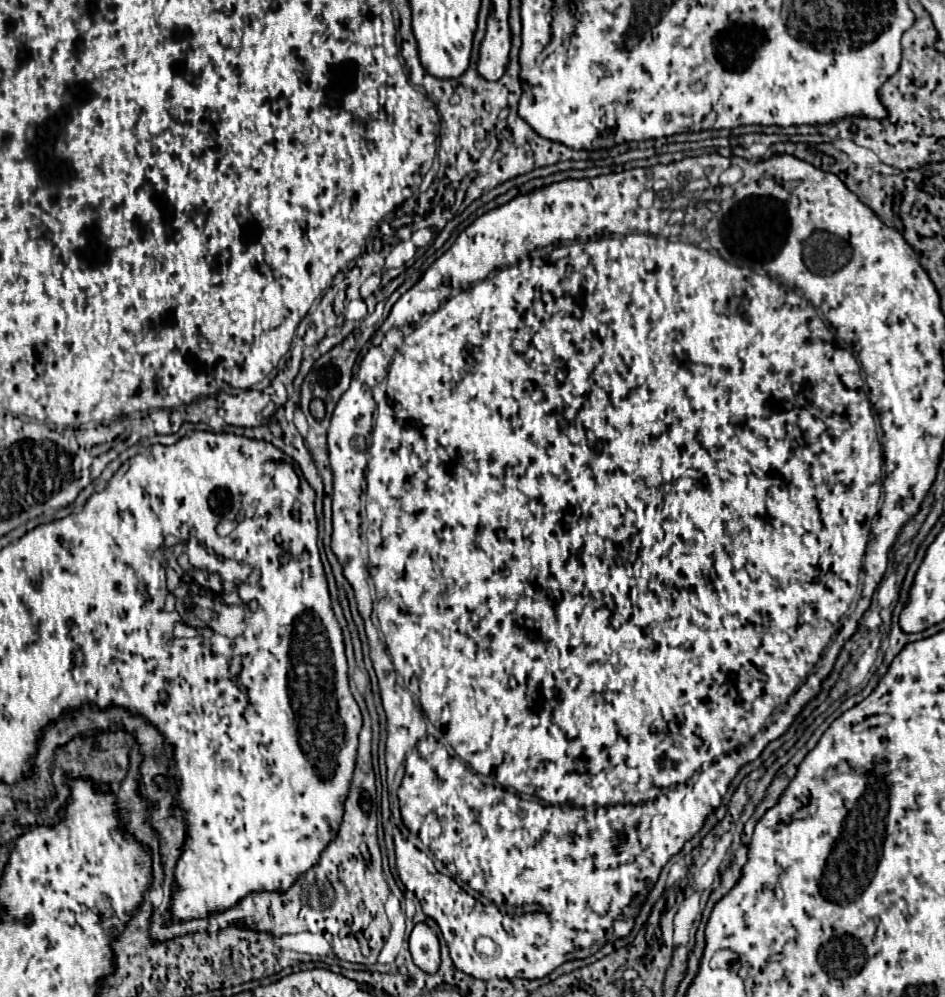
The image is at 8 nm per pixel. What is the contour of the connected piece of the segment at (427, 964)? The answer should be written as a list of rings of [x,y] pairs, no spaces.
[[[416,924],[410,934],[410,954],[414,964],[420,964],[424,972],[434,974],[440,966],[440,946],[438,936],[426,924]]]

